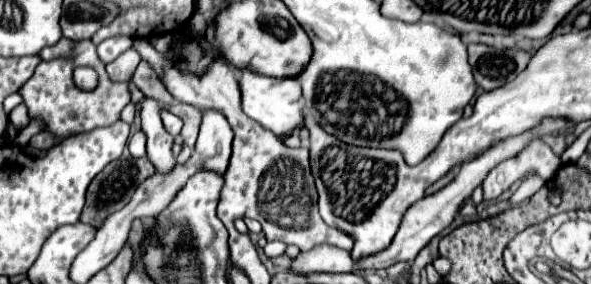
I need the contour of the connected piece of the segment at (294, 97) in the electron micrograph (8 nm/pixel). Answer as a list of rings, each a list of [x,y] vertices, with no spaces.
[[[241,69],[237,81],[241,83],[241,109],[251,119],[255,119],[259,125],[273,131],[275,135],[283,135],[287,131],[301,129],[301,125],[303,125],[303,95],[301,95],[301,83],[297,79],[265,77],[261,73],[247,73],[245,69]]]

